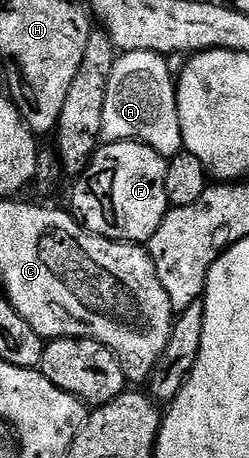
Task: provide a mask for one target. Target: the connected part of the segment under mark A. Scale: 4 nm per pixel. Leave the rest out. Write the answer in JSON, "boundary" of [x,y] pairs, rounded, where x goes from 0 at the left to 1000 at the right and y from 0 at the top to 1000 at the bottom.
{"boundary":[[[522,111],[486,116],[446,153],[430,179],[426,218],[414,225],[406,303],[422,312],[538,306],[602,317],[663,345],[707,341],[735,330],[727,266],[711,249],[703,172],[683,170],[683,148],[647,116],[610,111]]]}

